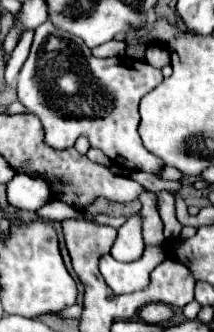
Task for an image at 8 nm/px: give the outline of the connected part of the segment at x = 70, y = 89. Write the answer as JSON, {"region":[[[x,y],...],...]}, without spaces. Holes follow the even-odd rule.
{"region":[[[44,22],[36,28],[32,50],[28,60],[22,66],[18,80],[18,100],[36,114],[44,124],[46,144],[56,150],[66,150],[74,146],[80,136],[86,136],[92,148],[102,150],[112,162],[128,168],[152,172],[164,168],[164,162],[148,152],[138,134],[140,114],[138,104],[144,94],[154,90],[162,82],[162,72],[148,62],[134,60],[128,56],[116,58],[94,58],[88,46],[56,26],[52,22]],[[58,60],[72,60],[72,70],[68,68],[58,78]],[[90,80],[98,80],[104,90],[102,98],[94,98],[90,102]]]}

